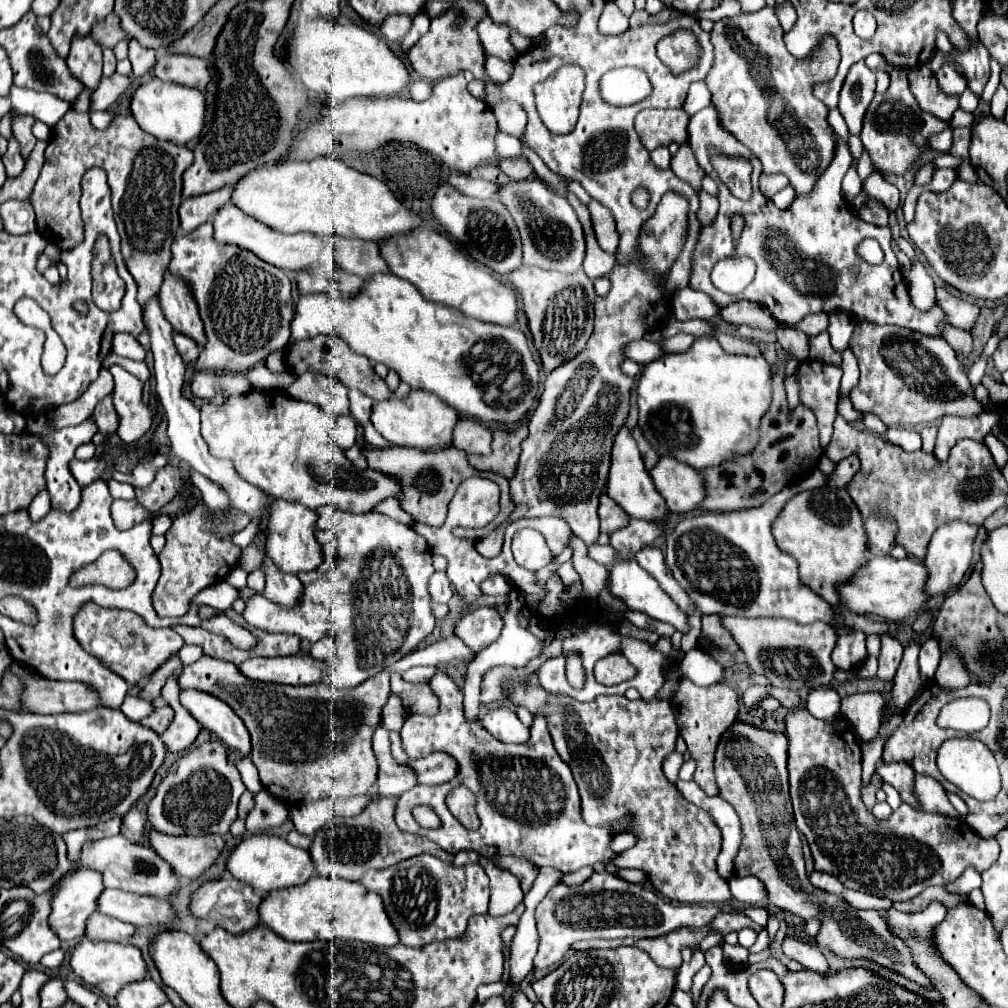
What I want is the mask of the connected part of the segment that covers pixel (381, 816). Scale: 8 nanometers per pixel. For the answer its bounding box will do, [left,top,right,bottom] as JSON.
[309,793,453,881]

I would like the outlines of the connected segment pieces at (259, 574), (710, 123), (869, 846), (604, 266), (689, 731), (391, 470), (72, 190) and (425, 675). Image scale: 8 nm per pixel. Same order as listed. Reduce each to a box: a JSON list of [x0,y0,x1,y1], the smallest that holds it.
[[247,567,265,593],[689,105,761,181],[785,707,999,901],[567,193,615,279],[673,677,739,795],[363,447,479,527],[29,109,193,305],[403,665,449,683]]

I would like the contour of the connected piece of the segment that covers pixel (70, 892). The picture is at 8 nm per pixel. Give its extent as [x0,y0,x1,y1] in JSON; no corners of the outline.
[49,869,103,941]

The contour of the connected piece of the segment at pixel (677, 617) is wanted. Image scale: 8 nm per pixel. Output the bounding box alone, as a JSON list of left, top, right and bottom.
[607,563,689,635]

